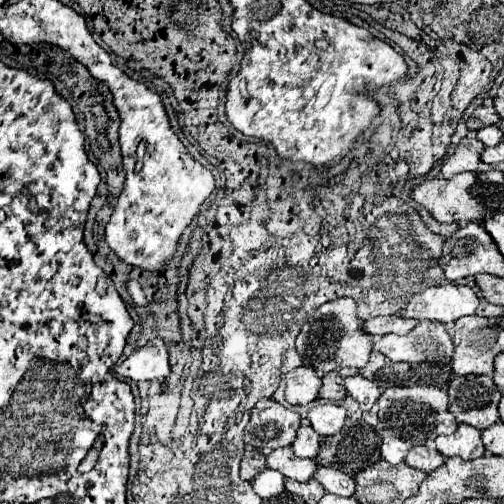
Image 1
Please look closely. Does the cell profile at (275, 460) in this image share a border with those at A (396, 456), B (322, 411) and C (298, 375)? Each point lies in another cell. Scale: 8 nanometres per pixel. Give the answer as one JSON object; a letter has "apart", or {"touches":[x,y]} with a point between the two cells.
{"A":"apart","B":"apart","C":"apart"}

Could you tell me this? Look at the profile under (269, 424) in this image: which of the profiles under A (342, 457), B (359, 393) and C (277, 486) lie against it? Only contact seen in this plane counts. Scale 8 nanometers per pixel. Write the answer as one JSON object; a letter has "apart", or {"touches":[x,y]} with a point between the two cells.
{"A":"apart","B":"apart","C":"apart"}

